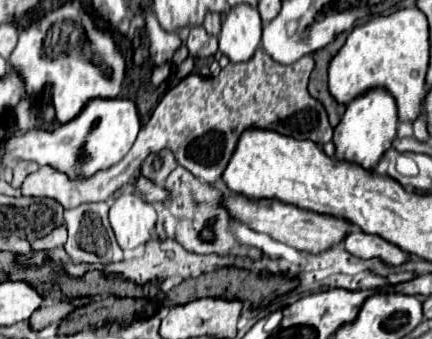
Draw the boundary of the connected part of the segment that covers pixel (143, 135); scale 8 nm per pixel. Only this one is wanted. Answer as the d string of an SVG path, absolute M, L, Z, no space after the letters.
M259 48L255 52L255 56L249 62L243 64L227 64L221 70L221 76L217 78L201 78L199 74L189 74L187 78L183 78L175 88L171 88L163 100L157 104L157 108L153 110L149 122L141 128L133 148L129 150L127 156L111 166L109 170L103 170L99 174L95 174L89 180L69 180L65 174L53 170L51 166L41 166L37 172L29 174L23 184L21 184L21 196L45 196L45 198L53 198L57 202L63 204L63 208L75 208L83 202L101 202L101 200L109 200L109 196L127 184L127 180L133 176L133 172L139 168L139 164L151 154L151 152L159 152L165 148L173 150L175 160L185 166L191 174L195 174L197 178L205 178L207 184L215 184L221 178L223 168L227 166L237 140L241 136L241 132L245 128L257 126L257 128L269 128L269 130L277 130L285 136L293 136L295 138L305 138L305 140L313 140L315 144L325 144L331 142L333 138L333 128L329 124L327 112L323 108L323 104L319 100L315 100L313 96L309 96L307 92L307 82L313 70L313 56L303 56L301 60L297 60L291 66L283 66L275 60L271 60L271 56L267 56L263 52L263 48Z

